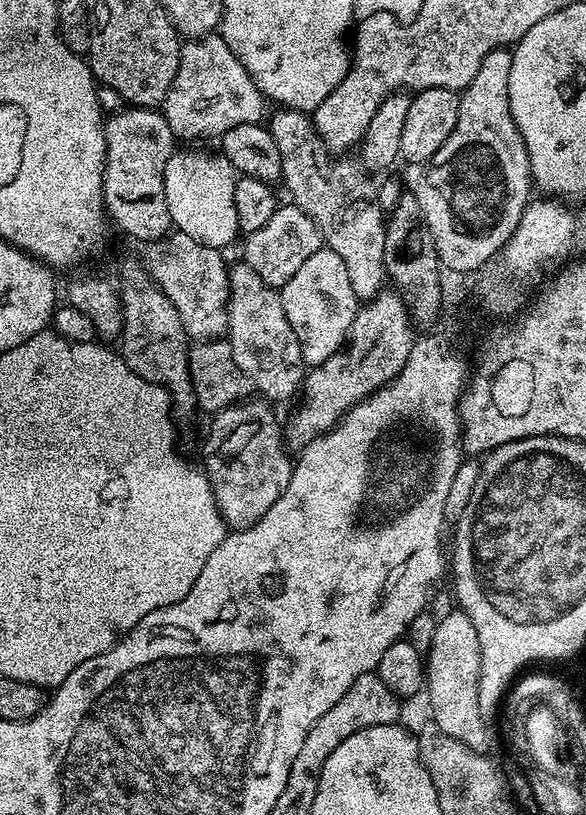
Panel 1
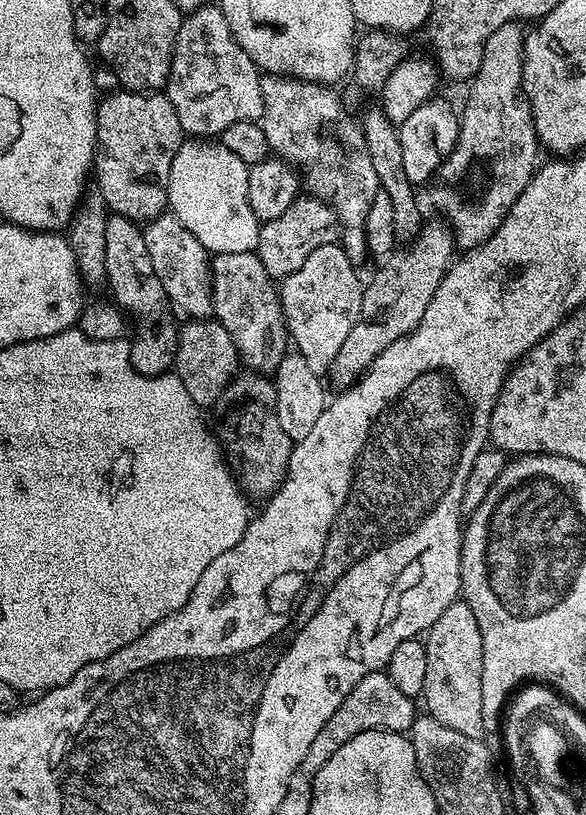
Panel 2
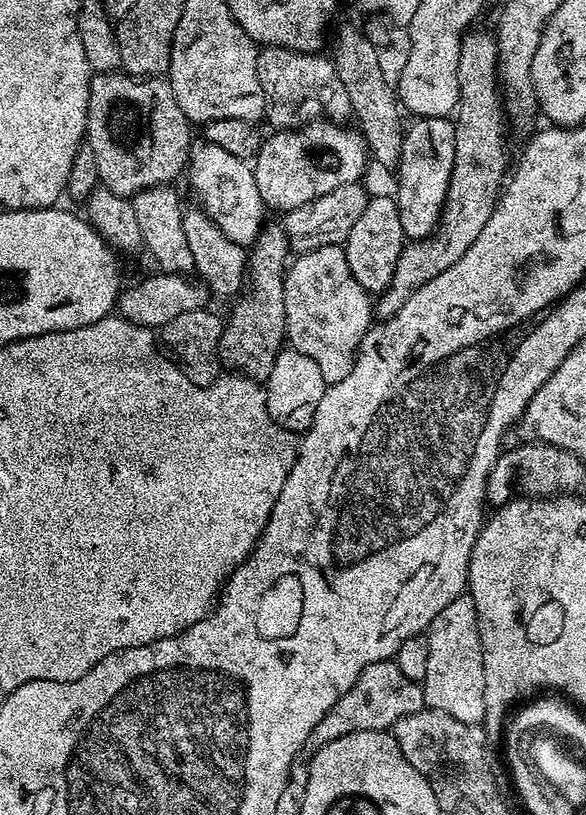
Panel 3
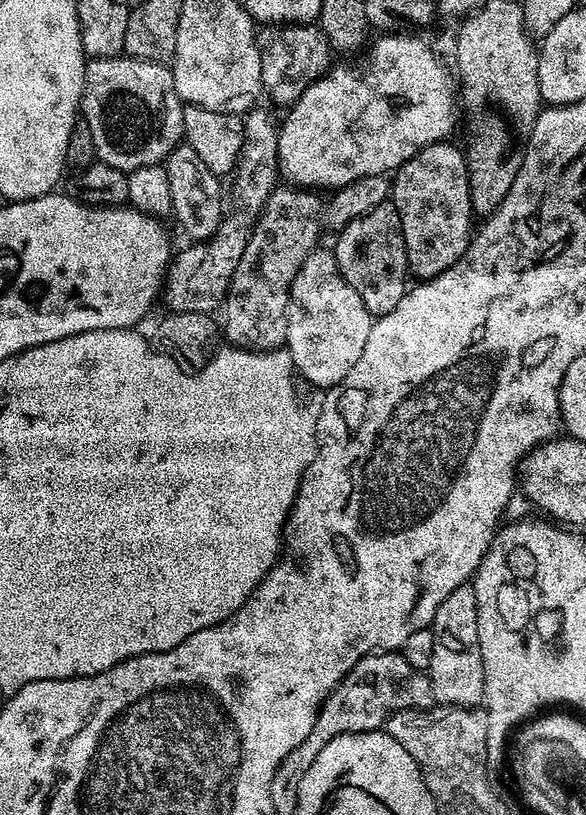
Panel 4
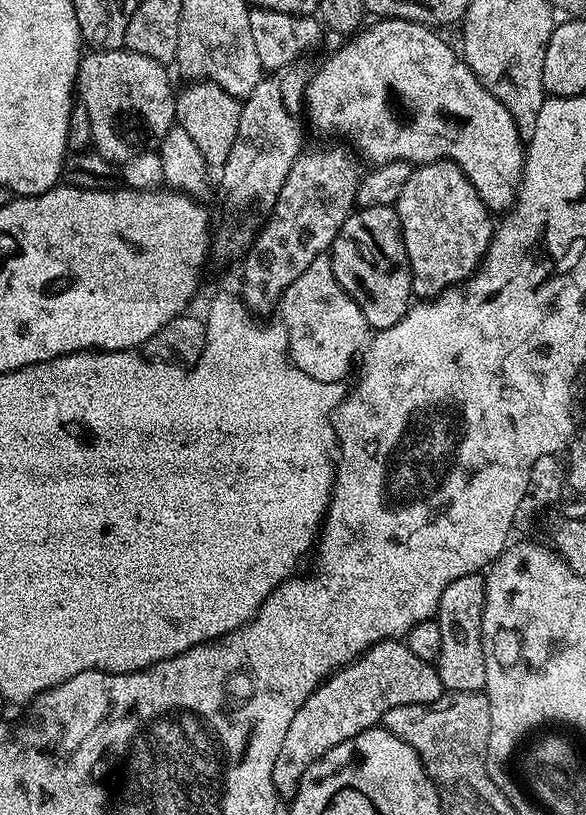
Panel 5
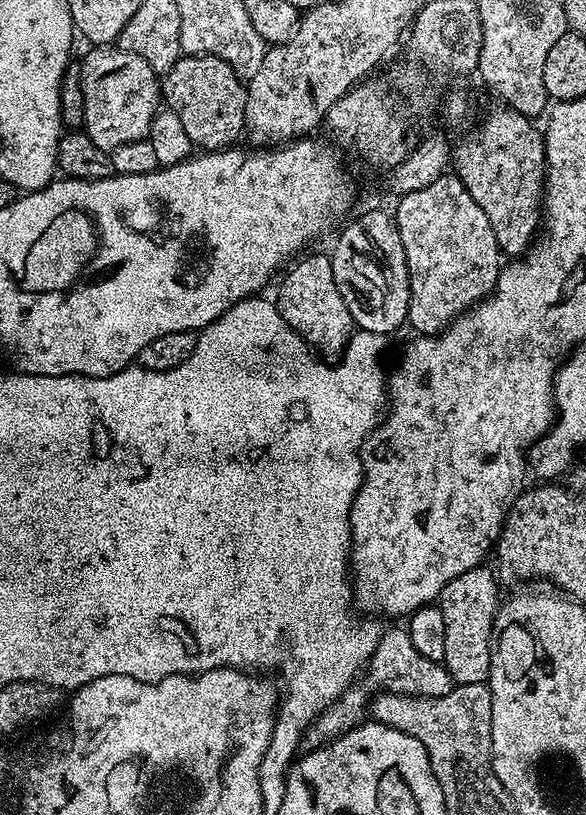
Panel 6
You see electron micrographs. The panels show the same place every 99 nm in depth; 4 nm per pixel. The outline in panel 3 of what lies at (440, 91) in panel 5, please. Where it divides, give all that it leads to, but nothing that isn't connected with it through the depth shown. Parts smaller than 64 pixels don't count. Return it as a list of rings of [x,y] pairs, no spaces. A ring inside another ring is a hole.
[[[312,118],[299,130],[276,130],[273,136],[263,141],[252,164],[254,179],[261,194],[265,209],[272,208],[277,214],[290,210],[298,210],[298,206],[306,206],[306,202],[314,202],[314,198],[322,198],[322,194],[330,194],[330,190],[338,190],[338,186],[355,184],[364,172],[364,163],[369,163],[368,147],[364,135],[359,130],[348,129],[327,118]]]

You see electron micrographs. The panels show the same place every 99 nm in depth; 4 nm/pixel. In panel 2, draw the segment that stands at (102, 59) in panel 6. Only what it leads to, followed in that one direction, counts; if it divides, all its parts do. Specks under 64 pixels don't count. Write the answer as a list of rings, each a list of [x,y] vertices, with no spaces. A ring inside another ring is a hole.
[[[163,91],[109,92],[96,106],[96,155],[94,157],[94,183],[102,190],[102,198],[108,203],[109,213],[125,216],[137,222],[153,220],[169,207],[167,183],[174,156],[186,140],[182,122],[174,114],[174,106]]]

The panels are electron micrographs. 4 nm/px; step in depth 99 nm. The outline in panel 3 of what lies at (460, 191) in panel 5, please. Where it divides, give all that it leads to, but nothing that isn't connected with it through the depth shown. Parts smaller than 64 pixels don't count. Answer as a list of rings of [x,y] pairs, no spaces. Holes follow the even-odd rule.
[[[424,114],[404,129],[400,165],[395,168],[396,199],[402,230],[409,241],[433,235],[444,212],[444,199],[454,170],[455,123],[444,114]]]

